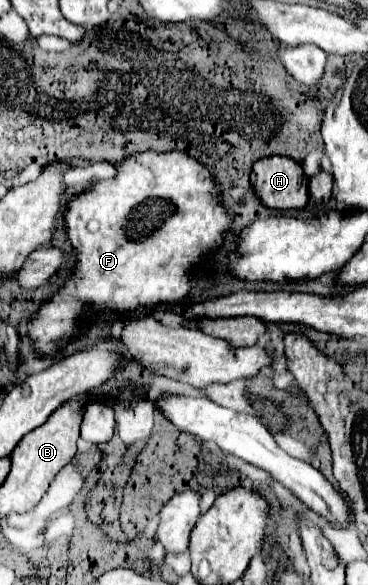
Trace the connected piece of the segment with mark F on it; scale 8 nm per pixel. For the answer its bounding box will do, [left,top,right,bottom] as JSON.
[28,152,230,356]

